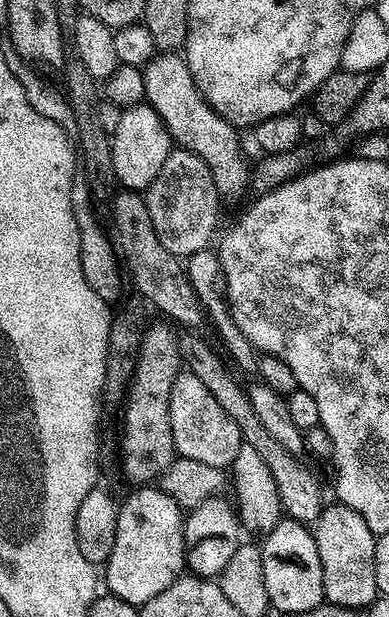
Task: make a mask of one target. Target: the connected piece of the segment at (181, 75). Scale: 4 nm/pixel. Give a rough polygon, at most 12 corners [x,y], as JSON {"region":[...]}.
{"region":[[184,56],[143,66],[145,101],[207,163],[218,198],[251,185],[238,126],[205,101]]}

